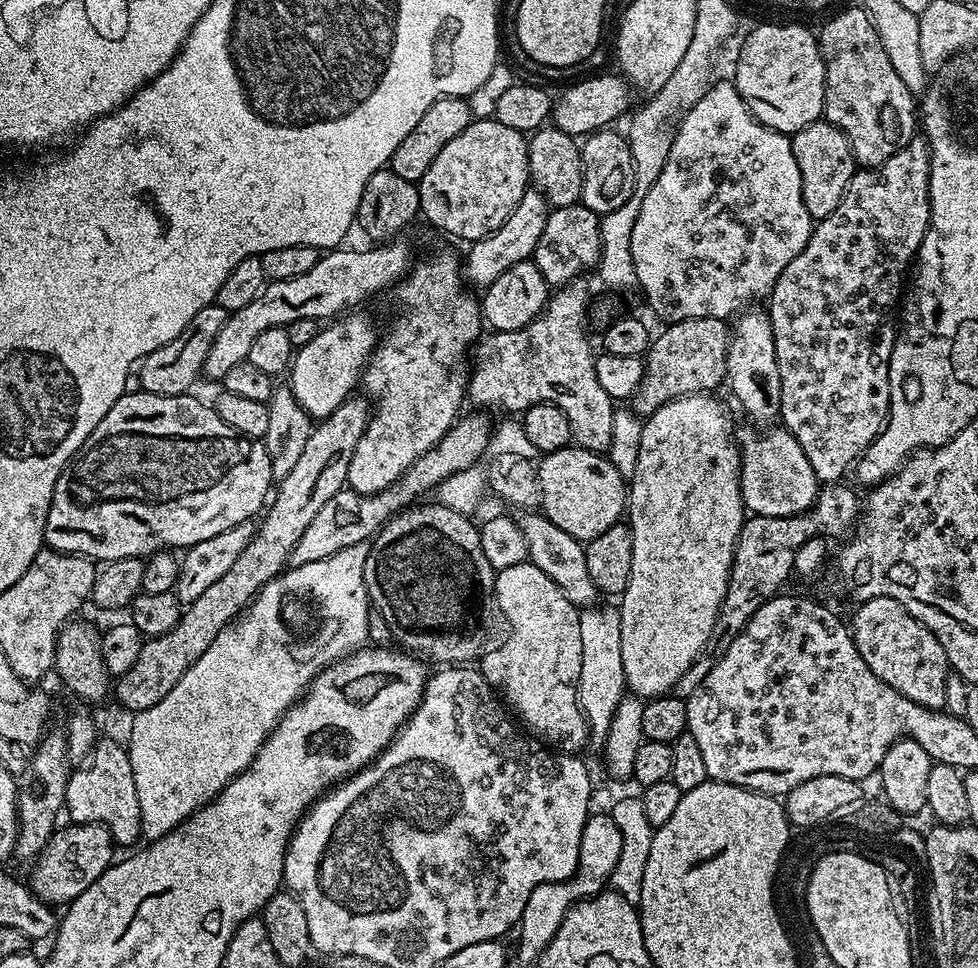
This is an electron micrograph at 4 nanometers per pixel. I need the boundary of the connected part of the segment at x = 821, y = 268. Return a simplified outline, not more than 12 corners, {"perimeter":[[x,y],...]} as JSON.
{"perimeter":[[928,141],[860,168],[767,301],[821,485],[888,418]]}

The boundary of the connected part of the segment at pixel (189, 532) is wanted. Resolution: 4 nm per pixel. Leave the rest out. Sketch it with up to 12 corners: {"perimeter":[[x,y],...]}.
{"perimeter":[[125,391],[58,478],[51,551],[187,550],[265,507],[263,442]]}

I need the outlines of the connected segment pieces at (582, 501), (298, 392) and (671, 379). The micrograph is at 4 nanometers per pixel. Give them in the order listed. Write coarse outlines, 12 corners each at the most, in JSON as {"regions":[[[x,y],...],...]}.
{"regions":[[[569,446],[538,460],[540,508],[587,542],[621,523],[626,478]],[[366,317],[321,327],[292,358],[316,422],[353,395],[378,343]],[[718,318],[668,324],[630,404],[647,418],[708,394],[728,374]]]}

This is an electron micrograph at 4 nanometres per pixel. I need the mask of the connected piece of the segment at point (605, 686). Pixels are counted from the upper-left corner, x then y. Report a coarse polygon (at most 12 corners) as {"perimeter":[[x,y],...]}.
{"perimeter":[[615,607],[580,612],[578,695],[603,745],[626,695]]}

